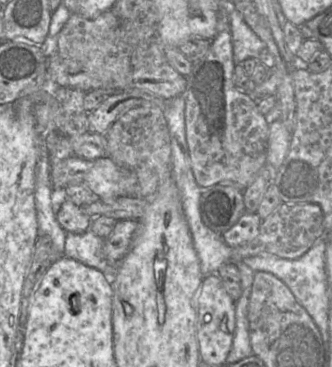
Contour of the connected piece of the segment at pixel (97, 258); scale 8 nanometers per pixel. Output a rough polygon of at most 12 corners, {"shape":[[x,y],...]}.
{"shape":[[67,233],[64,256],[112,277],[105,239]]}

